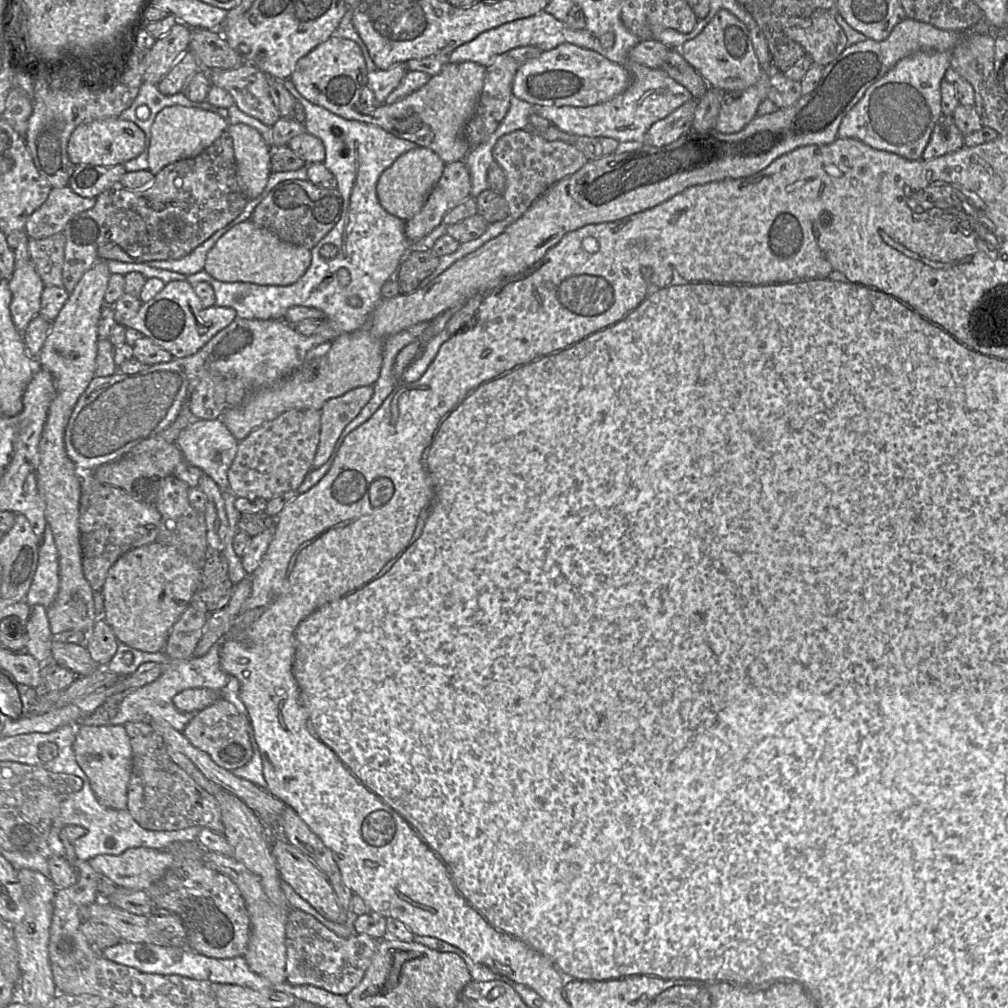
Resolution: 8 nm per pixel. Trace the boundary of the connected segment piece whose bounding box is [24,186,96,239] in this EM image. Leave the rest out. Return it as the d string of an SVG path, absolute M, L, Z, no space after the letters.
M69 186L52 188L46 201L27 219L24 230L30 239L63 233L68 222L94 207L96 198L83 198Z

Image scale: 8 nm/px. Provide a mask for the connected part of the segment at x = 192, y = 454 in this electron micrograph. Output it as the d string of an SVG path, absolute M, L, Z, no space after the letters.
M193 418L191 423L180 432L176 440L176 445L180 449L184 461L210 476L222 491L230 491L228 471L236 457L238 444L239 441L220 418L216 420Z

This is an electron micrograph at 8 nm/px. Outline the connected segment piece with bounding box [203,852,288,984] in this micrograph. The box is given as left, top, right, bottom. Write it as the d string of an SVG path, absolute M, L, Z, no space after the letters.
M203 852L203 861L211 869L224 874L238 887L246 905L251 922L250 939L243 955L248 967L256 974L266 978L272 984L280 984L286 978L286 945L285 929L288 911L273 904L265 894L260 879L236 860L216 852Z

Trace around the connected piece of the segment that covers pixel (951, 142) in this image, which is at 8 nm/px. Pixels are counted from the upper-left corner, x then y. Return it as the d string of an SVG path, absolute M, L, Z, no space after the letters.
M942 115L936 122L921 159L931 160L955 152L964 146L964 138L952 116Z

